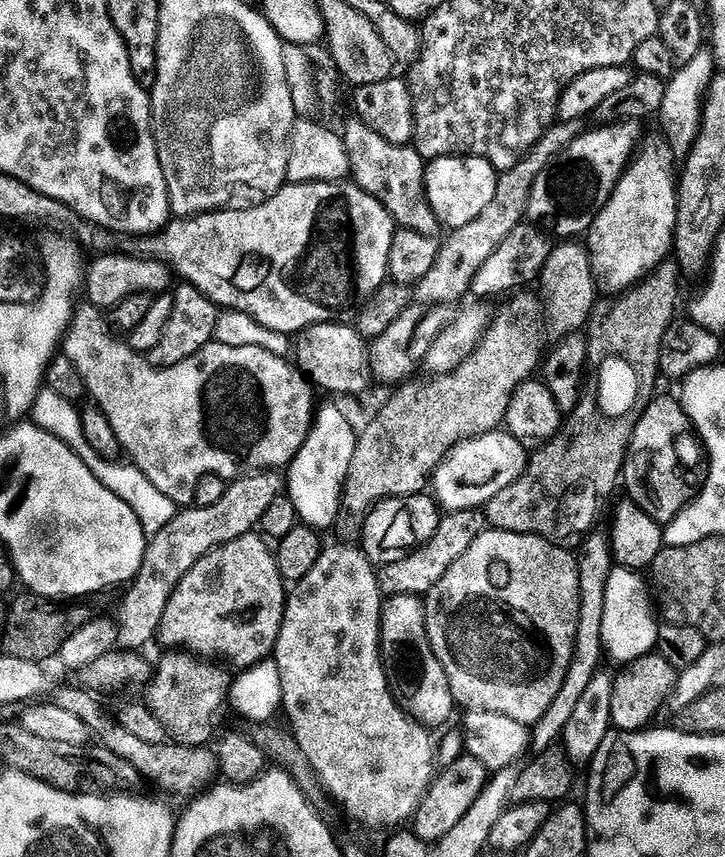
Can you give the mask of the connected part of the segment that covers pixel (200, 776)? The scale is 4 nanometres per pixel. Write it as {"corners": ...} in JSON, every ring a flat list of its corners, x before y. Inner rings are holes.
{"corners":[[72,686,72,708,67,708,66,711,80,718,92,731,98,733,99,737,101,734,101,747,130,762,147,783,154,782,168,792,184,794,200,786,207,787,206,784,221,773,220,759,215,749,208,746,182,747,171,742,144,742,120,726,115,715,110,712,107,714,99,702,101,701,91,692,80,686]]}

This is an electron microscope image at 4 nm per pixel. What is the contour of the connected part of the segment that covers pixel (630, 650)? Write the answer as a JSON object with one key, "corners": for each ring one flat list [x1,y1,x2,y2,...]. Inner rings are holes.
{"corners":[[613,567,606,584,605,610,602,619,601,642,607,659,619,666,627,666,642,659,659,645,661,625,656,625,658,612,650,584,639,571,631,568]]}

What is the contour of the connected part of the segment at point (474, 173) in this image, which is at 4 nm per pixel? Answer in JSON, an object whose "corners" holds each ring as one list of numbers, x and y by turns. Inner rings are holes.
{"corners":[[443,156,427,165,425,192,440,224,453,230,469,225,493,202,497,179,496,167,481,156]]}

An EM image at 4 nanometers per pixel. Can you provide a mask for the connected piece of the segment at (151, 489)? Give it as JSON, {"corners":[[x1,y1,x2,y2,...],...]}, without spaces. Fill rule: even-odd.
{"corners":[[49,388,41,389,37,393,37,398,30,410,31,421,40,429,46,430,47,433,57,437,61,442,70,446,82,462,86,463,87,469,112,494,120,498,138,515,138,520,143,526,145,537,151,538,165,529,166,526,173,520,178,511,178,506,160,490,135,465,126,462,114,463,105,460,96,450,90,445,87,438,88,430,84,426,80,409,77,403,74,403,64,396,54,392]]}

